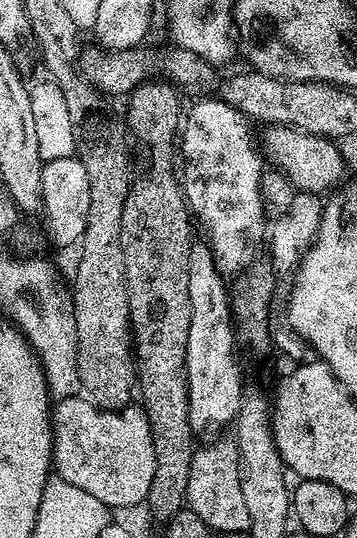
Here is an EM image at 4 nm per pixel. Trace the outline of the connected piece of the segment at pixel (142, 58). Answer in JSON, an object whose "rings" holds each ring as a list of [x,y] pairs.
{"rings":[[[173,44],[162,48],[158,53],[147,48],[135,48],[132,50],[111,50],[103,52],[101,49],[94,50],[83,49],[80,54],[80,70],[87,82],[95,90],[103,95],[110,94],[129,95],[130,91],[135,90],[142,82],[147,81],[151,76],[163,76],[170,79],[177,85],[184,84],[202,84],[204,86],[213,86],[217,83],[217,69],[206,62],[202,57],[196,56],[194,52],[188,49],[180,48]]]}

